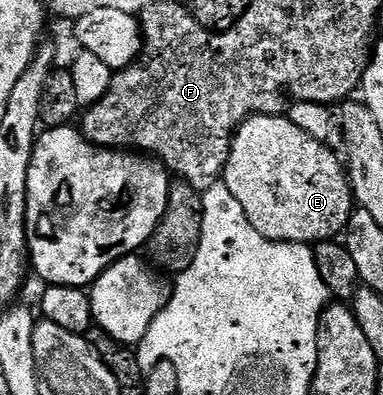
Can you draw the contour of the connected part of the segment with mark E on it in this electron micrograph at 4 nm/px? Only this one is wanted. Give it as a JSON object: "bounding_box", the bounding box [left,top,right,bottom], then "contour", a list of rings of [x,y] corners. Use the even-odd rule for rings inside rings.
{"bounding_box":[222,116,354,243],"contour":[[[287,116],[248,118],[236,130],[226,152],[222,183],[242,203],[242,211],[246,211],[246,219],[250,219],[258,235],[271,241],[315,243],[339,238],[347,230],[354,212],[354,198],[345,162],[341,158],[339,161],[337,154],[318,143],[318,139],[306,135],[302,127],[294,127]]]}

